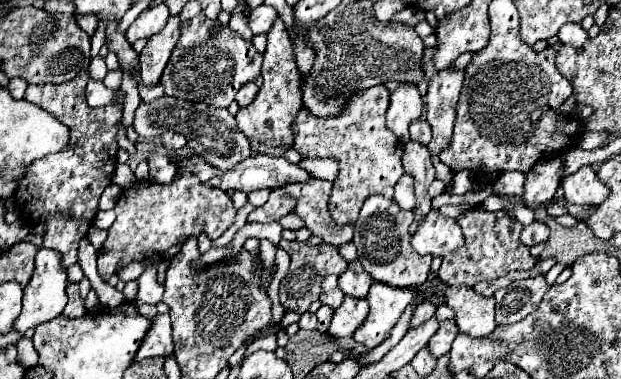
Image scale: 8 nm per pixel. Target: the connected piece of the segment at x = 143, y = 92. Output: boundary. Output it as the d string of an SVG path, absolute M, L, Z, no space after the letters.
M138 79L138 89L140 89L140 97L142 97L144 103L150 103L150 101L154 101L154 99L164 95L164 87L162 85L158 85L158 87L144 87L140 79Z

